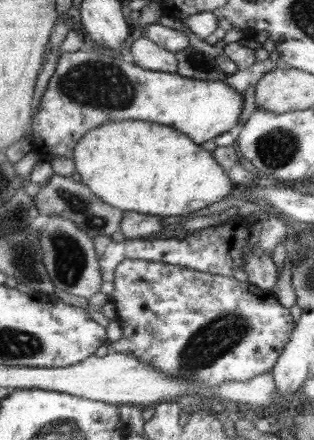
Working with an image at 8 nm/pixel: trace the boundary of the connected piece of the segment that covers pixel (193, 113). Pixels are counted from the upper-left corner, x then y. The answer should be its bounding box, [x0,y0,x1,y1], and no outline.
[31,47,244,160]

